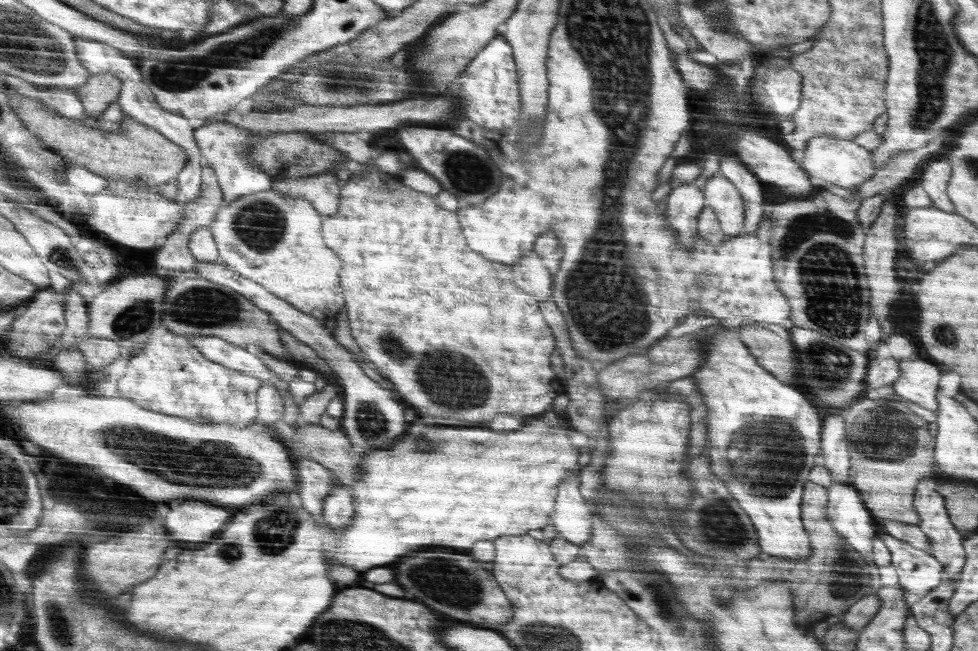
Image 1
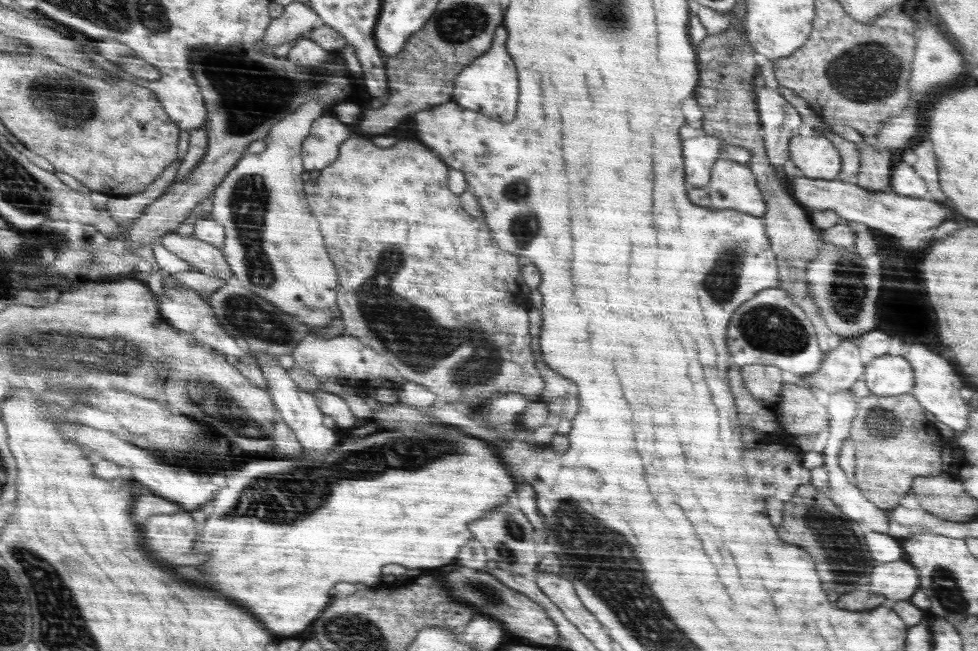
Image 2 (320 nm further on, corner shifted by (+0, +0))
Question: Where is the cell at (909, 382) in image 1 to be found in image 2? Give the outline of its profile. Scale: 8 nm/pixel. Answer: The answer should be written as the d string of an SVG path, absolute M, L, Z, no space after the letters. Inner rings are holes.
M883 354L864 364L864 382L878 396L908 394L914 386L912 366L902 355Z

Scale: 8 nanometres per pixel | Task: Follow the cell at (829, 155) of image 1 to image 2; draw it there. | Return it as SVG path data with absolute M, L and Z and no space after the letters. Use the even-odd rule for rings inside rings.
M816 134L811 138L801 137L789 140L789 159L803 172L804 177L811 179L836 179L841 171L841 156L832 141Z

